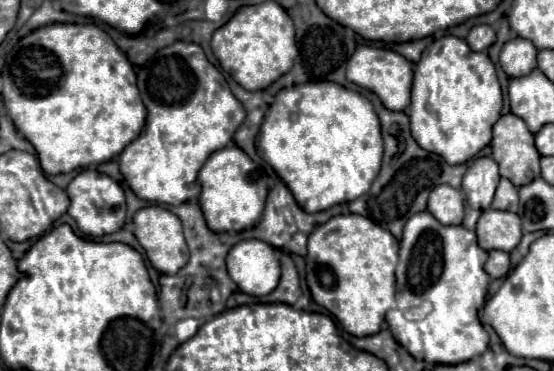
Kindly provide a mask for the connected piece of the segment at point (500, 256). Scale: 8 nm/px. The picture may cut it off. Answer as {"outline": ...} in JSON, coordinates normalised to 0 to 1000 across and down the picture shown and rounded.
{"outline":[[[884,677],[881,687],[884,693],[881,693],[877,714],[874,714],[877,736],[888,752],[899,752],[899,747],[917,741],[917,730],[921,730],[921,687],[913,677]]]}

